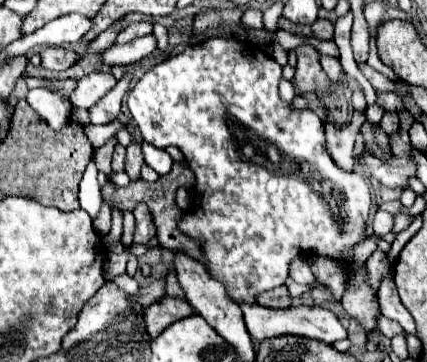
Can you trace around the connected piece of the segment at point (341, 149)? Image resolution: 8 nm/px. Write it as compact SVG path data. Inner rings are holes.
M365 111L353 113L353 123L348 127L336 128L331 121L325 121L327 129L327 147L333 161L337 161L343 169L353 169L353 149L357 133L367 121ZM349 161L349 163L347 163Z

